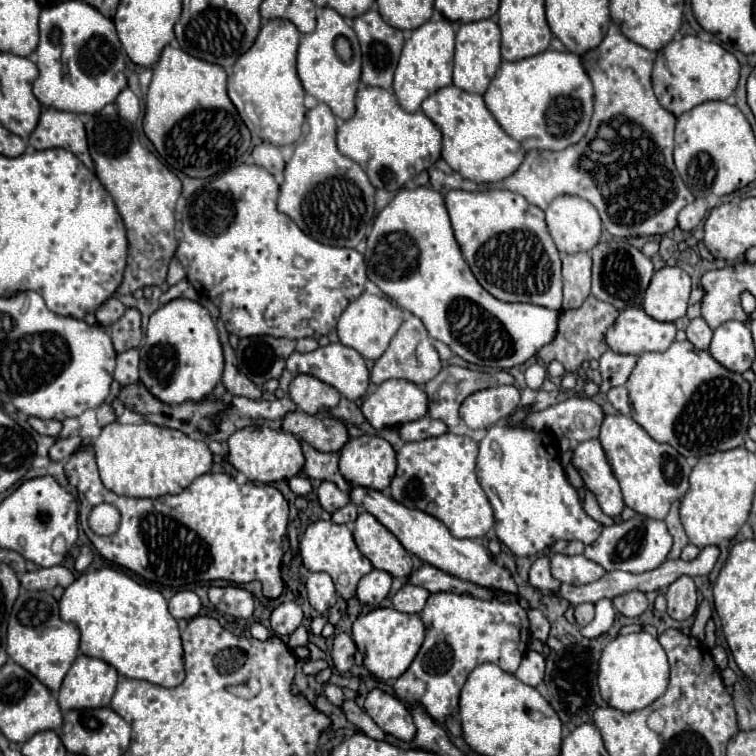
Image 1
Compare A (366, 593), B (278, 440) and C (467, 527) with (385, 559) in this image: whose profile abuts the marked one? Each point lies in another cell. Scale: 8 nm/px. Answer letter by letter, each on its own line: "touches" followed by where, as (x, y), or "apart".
A: touches (383, 570)
B: apart
C: apart

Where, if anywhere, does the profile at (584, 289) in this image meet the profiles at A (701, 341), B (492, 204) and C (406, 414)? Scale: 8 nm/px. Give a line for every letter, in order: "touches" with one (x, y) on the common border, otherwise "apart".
A: apart
B: touches (561, 282)
C: apart

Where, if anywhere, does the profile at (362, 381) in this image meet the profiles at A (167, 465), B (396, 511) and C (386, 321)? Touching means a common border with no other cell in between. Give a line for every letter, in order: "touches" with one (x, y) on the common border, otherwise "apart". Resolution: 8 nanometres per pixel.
A: apart
B: apart
C: touches (354, 350)

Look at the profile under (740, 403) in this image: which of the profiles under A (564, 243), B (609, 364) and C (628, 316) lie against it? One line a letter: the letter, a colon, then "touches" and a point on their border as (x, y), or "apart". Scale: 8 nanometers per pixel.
A: apart
B: touches (632, 371)
C: touches (656, 351)

